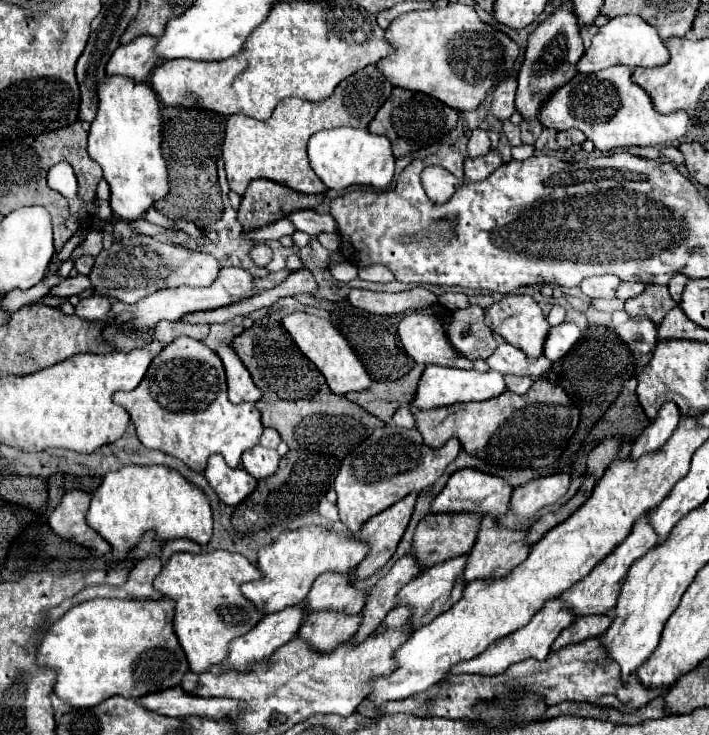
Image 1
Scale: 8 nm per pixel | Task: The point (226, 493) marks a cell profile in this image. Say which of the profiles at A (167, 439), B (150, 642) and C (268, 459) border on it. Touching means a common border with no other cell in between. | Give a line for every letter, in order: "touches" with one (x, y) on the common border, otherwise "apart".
A: touches (224, 461)
B: apart
C: touches (249, 473)

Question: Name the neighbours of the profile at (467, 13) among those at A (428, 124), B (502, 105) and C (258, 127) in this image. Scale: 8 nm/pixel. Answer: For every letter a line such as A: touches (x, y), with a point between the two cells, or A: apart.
A: touches (429, 95)
B: touches (501, 81)
C: touches (384, 75)

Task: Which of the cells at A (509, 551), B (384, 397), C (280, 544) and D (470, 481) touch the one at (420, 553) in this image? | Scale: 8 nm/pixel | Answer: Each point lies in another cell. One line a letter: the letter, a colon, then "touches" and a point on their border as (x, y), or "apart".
A: touches (476, 536)
B: apart
C: apart
D: touches (457, 513)

